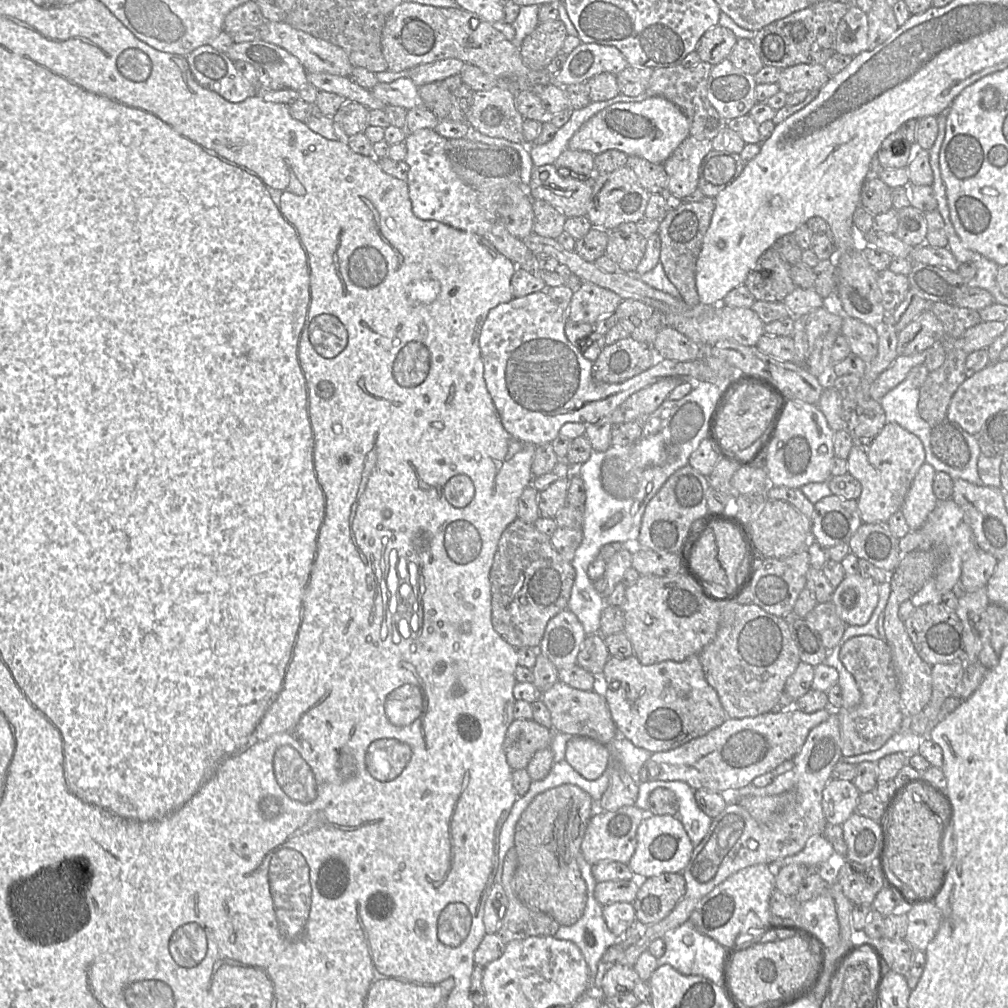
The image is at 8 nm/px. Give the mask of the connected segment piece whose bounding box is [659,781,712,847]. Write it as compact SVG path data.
M661 781L659 788L671 790L678 801L676 817L680 820L692 845L697 846L705 837L712 823L712 818L702 812L696 804L694 790L684 782Z

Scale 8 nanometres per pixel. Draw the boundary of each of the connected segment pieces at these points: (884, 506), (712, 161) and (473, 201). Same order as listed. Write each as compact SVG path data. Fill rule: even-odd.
M886 423L871 443L861 441L853 445L847 458L848 473L856 478L862 491L857 499L863 523L887 522L891 515L901 510L909 487L925 462L921 440L897 423Z
M711 150L701 162L698 188L715 198L741 174L746 163L737 153Z
M421 129L407 133L404 140L407 149L405 162L409 166L408 193L414 215L423 220L436 220L455 229L484 235L499 220L498 204L492 197L465 183L452 169L446 154L447 139L433 129Z

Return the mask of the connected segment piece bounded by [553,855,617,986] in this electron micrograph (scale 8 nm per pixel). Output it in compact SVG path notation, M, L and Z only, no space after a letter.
M581 855L577 856L577 864L587 885L587 904L583 915L576 923L569 926L560 925L553 937L569 940L580 948L588 965L590 986L592 986L597 964L603 952L617 942L617 936L608 929L602 914L603 906L593 895L597 882L591 872L592 865L586 862Z

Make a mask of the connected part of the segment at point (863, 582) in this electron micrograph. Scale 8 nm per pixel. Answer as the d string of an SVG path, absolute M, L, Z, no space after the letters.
M861 574L845 576L834 589L831 602L846 625L865 625L879 599L879 582Z

